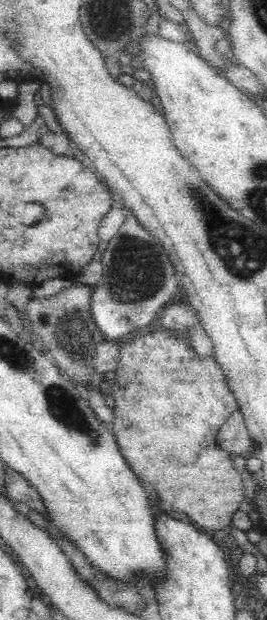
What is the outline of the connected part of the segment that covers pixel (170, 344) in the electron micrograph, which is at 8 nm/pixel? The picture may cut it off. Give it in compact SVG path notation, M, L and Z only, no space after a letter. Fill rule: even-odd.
M165 328L155 331L143 331L143 333L137 334L129 339L115 341L115 345L118 346L119 351L116 368L114 369L116 376L113 380L115 407L112 409L111 430L117 438L120 452L130 465L131 470L135 472L137 478L147 485L154 494L154 497L162 503L165 503L167 508L188 515L190 521L193 521L199 530L206 531L212 535L220 532L224 534L223 529L229 525L231 526L231 515L241 507L240 503L244 501L244 483L241 474L234 468L231 453L222 449L217 444L217 431L227 421L227 418L238 409L238 403L235 401L231 390L225 382L223 369L219 367L219 364L212 357L200 357L193 350L188 338L181 336L181 334L173 334L173 332L165 330Z

